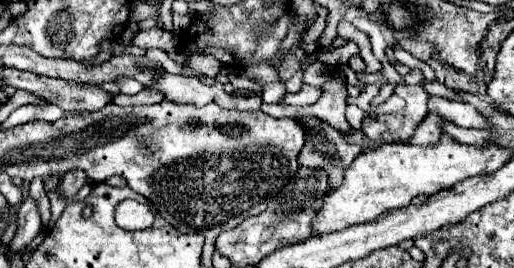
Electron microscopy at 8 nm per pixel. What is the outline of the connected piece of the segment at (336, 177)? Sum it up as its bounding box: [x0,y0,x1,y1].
[296,116,362,188]

